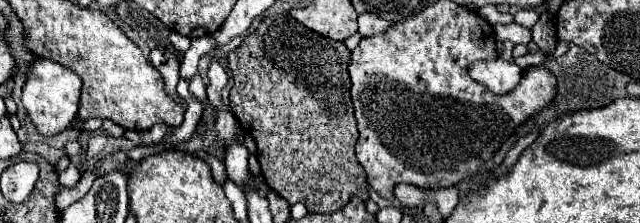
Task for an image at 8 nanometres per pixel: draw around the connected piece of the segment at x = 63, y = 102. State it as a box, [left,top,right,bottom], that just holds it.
[22,59,82,137]

